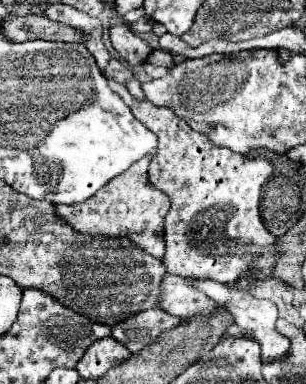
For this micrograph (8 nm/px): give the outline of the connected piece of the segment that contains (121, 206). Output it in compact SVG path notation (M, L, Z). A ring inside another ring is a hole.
M148 157L112 179L90 199L76 205L56 205L58 217L72 223L72 227L76 227L80 233L124 235L158 259L162 259L164 255L164 215L168 213L168 209L168 195L148 181Z

